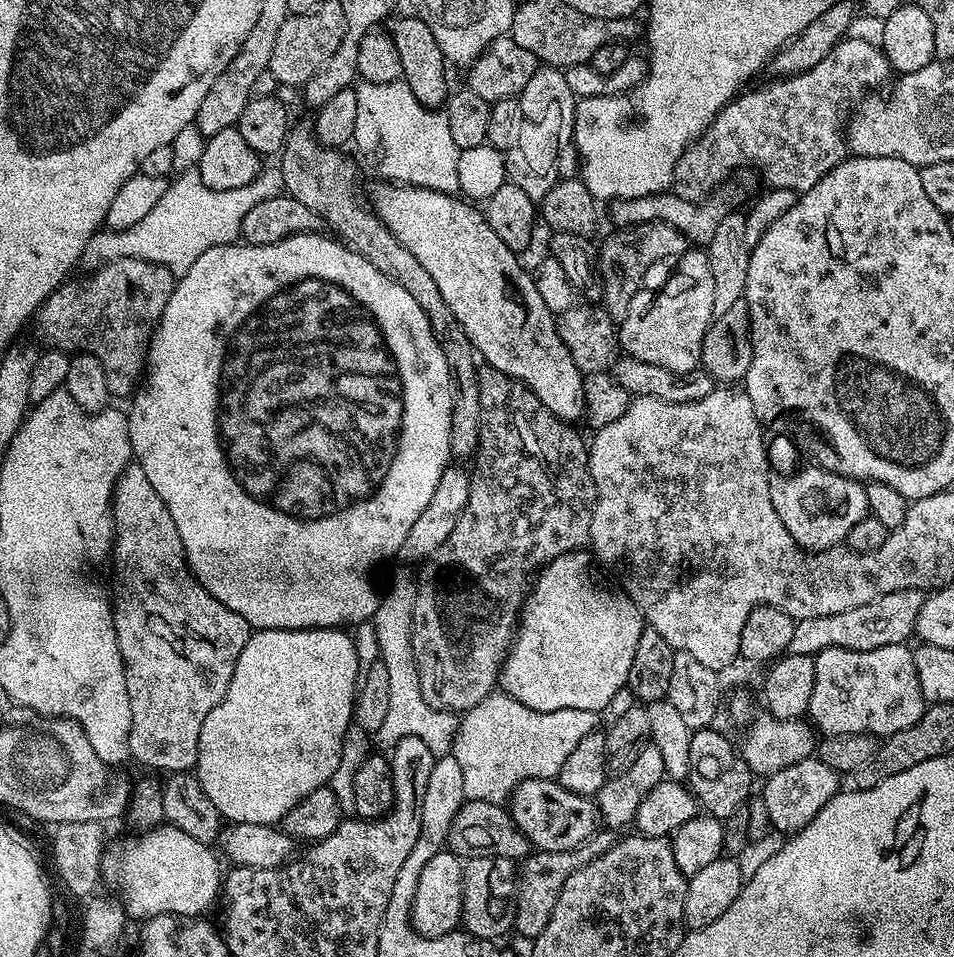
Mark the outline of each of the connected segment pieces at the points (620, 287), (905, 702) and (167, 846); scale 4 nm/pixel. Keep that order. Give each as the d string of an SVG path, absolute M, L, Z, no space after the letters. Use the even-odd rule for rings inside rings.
M650 222L638 224L627 230L612 230L604 240L604 245L599 245L596 254L596 266L598 269L598 293L604 301L602 307L613 322L623 320L626 310L630 310L630 302L634 294L638 294L645 287L644 279L648 271L655 264L663 260L671 261L679 258L689 251L690 242L681 232L674 230L666 222Z
M907 643L878 646L878 650L862 650L847 652L845 648L827 648L816 657L814 670L814 694L810 694L810 706L807 715L811 723L825 737L842 736L844 734L862 734L868 732L877 738L893 736L898 730L906 730L906 726L914 726L918 718L922 718L926 701L918 686L918 670L914 666L914 652Z
M164 822L159 827L141 831L133 840L120 840L117 844L110 843L103 849L100 860L100 874L103 883L108 883L115 895L122 901L125 913L137 922L143 922L154 916L170 916L173 918L199 917L211 904L217 903L222 891L222 860L212 853L209 845L198 842L186 834L186 830L178 830L174 825Z

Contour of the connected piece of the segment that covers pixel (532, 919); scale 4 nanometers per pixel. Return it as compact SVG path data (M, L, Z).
M597 830L593 836L586 838L586 842L582 842L580 848L553 852L536 850L519 861L514 876L514 911L510 916L510 920L516 923L517 934L527 938L542 934L542 930L546 930L546 922L550 922L550 914L554 914L554 902L558 902L558 894L562 894L562 886L566 886L566 878L570 878L574 870L582 870L582 866L594 862L594 858L606 854L606 850L616 845L617 839L615 831Z

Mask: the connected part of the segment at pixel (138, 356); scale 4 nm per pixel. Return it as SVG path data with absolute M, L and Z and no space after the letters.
M118 260L101 263L90 276L92 277L89 280L84 280L81 284L61 284L36 309L36 336L49 349L98 358L98 362L102 362L102 370L106 370L109 393L113 397L131 397L138 388L136 379L139 376L141 379L145 375L152 334L166 310L166 302L170 302L170 294L174 287L173 273L161 268L159 264L150 264L146 260Z

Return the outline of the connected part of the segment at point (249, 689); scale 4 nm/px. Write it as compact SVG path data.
M261 628L253 631L234 666L234 674L222 702L218 702L218 706L214 706L210 714L206 714L197 738L194 775L200 781L202 790L206 790L206 798L210 798L225 821L234 824L277 825L283 821L287 812L294 810L294 806L302 802L302 798L306 798L306 794L325 787L331 781L334 770L338 770L340 759L346 755L344 735L347 734L348 727L351 729L354 724L352 707L356 705L356 690L362 675L362 663L360 664L360 656L356 653L356 644L346 633L347 631L338 628Z

